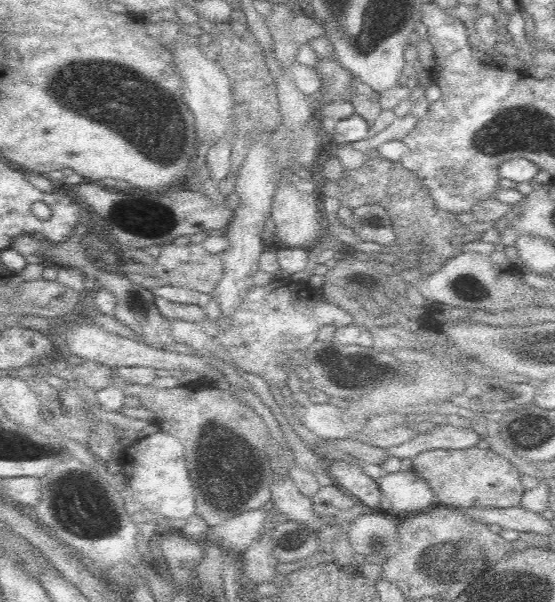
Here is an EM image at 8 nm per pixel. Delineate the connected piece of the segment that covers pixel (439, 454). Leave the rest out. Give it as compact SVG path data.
M475 445L461 450L443 450L442 448L425 450L416 454L415 458L412 458L412 463L414 470L433 489L438 504L456 509L471 507L501 509L522 506L522 496L526 491L521 483L522 473L508 459L501 457L490 448L481 449Z

